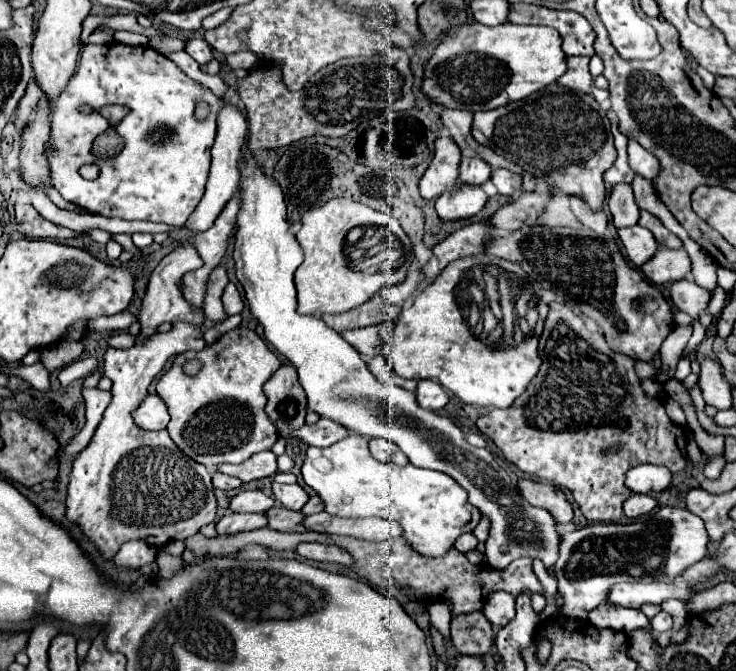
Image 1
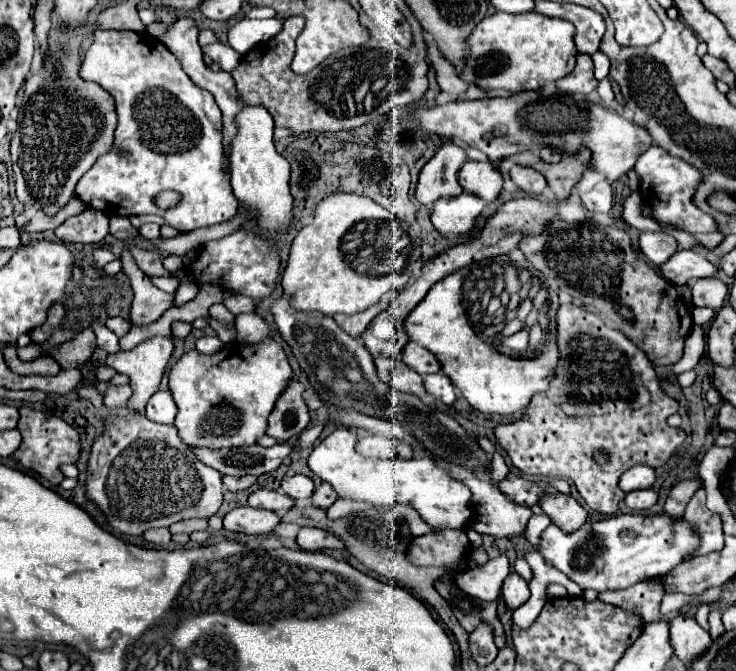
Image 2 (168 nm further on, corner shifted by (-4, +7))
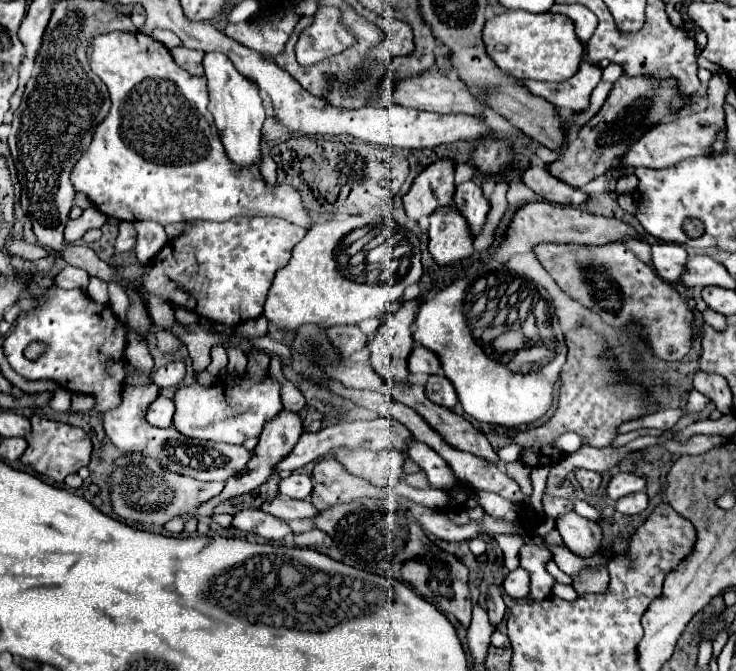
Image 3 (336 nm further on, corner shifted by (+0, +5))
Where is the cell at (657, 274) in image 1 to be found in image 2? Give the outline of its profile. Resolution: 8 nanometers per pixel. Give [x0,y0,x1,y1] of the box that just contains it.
[660,250,716,286]

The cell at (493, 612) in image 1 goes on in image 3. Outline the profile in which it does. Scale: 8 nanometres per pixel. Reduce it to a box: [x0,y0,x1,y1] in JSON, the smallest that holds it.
[504,568,530,600]

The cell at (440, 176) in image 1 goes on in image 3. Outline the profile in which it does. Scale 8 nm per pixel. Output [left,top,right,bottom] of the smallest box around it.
[402,158,454,220]

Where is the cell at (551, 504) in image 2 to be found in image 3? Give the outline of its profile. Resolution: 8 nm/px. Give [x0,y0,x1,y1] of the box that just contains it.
[556,512,602,554]

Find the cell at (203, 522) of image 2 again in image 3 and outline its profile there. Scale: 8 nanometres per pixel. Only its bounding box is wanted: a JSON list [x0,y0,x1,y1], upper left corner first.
[195,410,304,520]

